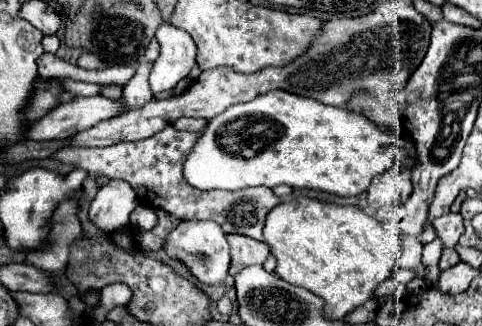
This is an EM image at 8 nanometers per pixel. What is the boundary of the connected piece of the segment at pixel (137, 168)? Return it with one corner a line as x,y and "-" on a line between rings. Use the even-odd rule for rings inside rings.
168,125
142,141
124,141
102,149
64,147
58,149
52,159
72,165
74,169
86,169
90,177
106,175
108,179
124,179
134,187
140,205
164,209
176,219
212,219
220,223
224,233
240,233
262,241
264,219
280,199
268,187
248,187
240,191
196,191
196,187
188,187
188,183
184,183
184,159
196,145
198,137
200,135
196,133
176,131
176,127

